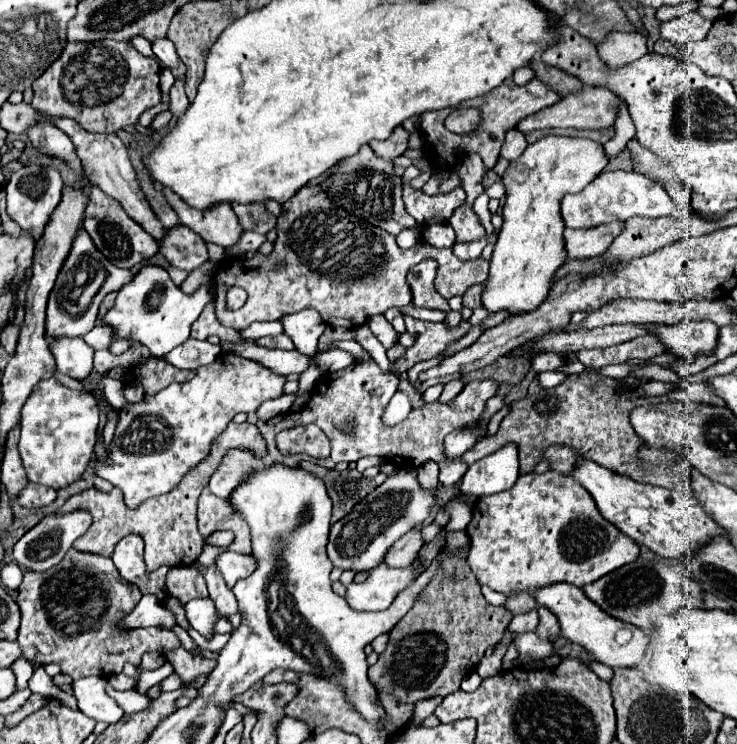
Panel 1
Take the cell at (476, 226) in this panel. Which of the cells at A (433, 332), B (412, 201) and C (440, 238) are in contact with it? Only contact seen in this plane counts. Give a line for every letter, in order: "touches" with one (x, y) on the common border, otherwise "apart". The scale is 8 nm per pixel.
A: apart
B: touches (454, 211)
C: touches (453, 231)

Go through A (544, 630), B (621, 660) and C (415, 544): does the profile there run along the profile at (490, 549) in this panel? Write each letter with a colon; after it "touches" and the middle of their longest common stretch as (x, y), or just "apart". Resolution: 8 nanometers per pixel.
A: apart
B: touches (558, 583)
C: apart

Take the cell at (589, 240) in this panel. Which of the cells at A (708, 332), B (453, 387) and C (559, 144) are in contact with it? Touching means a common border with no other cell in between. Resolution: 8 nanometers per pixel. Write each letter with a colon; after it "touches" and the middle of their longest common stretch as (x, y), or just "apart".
A: apart
B: apart
C: touches (564, 243)

